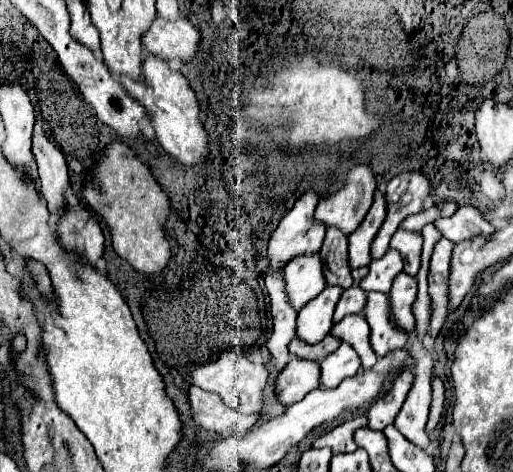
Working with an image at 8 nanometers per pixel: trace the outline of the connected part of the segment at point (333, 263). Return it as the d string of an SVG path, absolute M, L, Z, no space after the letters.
M335 226L327 228L327 236L323 240L321 254L325 262L323 274L325 274L327 284L349 288L353 284L353 276L349 268L349 244L347 244L347 236L339 228Z

